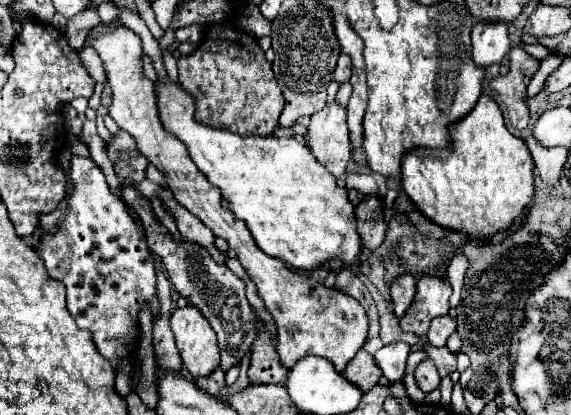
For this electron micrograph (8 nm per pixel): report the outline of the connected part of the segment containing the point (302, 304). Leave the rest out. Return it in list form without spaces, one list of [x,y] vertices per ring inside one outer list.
[[[115,26],[113,30],[93,36],[89,42],[103,60],[107,84],[113,92],[113,104],[109,108],[109,116],[117,122],[117,126],[125,132],[129,132],[139,146],[139,152],[163,172],[167,178],[169,190],[177,198],[179,204],[183,204],[189,212],[193,212],[215,236],[221,236],[229,242],[229,248],[235,250],[237,258],[241,260],[243,268],[251,276],[251,280],[257,284],[259,296],[263,298],[267,310],[273,314],[277,322],[277,354],[285,368],[291,368],[299,358],[313,354],[327,358],[337,372],[345,370],[349,360],[357,354],[357,350],[367,340],[367,314],[361,308],[361,304],[335,290],[319,284],[315,278],[307,274],[299,274],[289,270],[281,260],[267,256],[261,248],[257,248],[251,232],[247,230],[245,222],[235,218],[233,212],[225,210],[221,206],[221,192],[207,182],[207,178],[197,170],[195,162],[189,158],[189,152],[185,150],[183,142],[177,142],[173,134],[169,134],[157,116],[157,96],[155,96],[155,84],[143,74],[143,50],[141,50],[141,38],[125,28]]]

